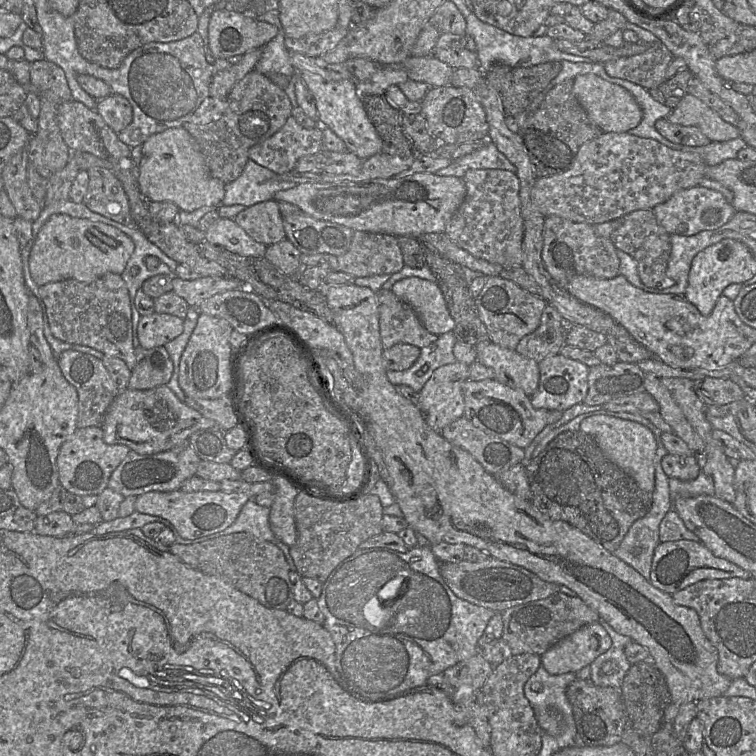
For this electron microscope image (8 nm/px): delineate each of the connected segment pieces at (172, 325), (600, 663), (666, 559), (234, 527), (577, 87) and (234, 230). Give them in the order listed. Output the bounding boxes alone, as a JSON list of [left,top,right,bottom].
[[137,312,183,349],[590,620,632,688],[649,541,751,595],[189,498,296,571],[573,74,643,133],[205,218,267,257]]

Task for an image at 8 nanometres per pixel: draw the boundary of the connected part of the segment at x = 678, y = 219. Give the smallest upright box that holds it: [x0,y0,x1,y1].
[653,185,736,236]

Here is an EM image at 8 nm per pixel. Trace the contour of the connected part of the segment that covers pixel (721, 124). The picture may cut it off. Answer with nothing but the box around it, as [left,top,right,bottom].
[666,93,740,142]

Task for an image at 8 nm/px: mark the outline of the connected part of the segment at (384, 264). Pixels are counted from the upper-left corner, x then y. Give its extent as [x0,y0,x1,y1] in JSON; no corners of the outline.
[337,231,404,277]

